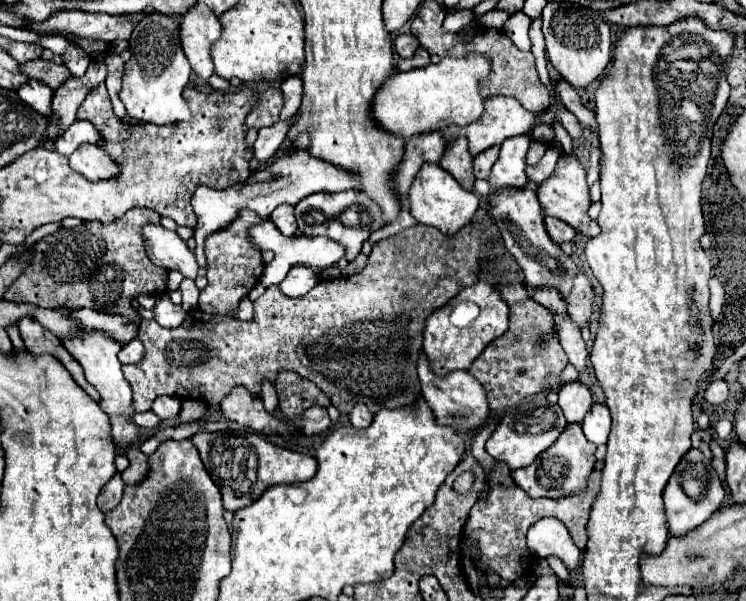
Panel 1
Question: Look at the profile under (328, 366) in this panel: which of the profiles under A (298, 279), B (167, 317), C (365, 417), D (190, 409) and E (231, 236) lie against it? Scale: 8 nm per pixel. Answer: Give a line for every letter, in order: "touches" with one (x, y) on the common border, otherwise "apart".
A: touches (295, 297)
B: touches (169, 327)
C: touches (364, 405)
D: touches (199, 400)
E: touches (215, 314)

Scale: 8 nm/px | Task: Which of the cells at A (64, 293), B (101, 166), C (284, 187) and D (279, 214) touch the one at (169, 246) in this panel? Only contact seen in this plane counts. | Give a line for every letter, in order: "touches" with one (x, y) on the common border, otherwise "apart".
A: touches (145, 249)
B: apart
C: touches (196, 260)
D: apart

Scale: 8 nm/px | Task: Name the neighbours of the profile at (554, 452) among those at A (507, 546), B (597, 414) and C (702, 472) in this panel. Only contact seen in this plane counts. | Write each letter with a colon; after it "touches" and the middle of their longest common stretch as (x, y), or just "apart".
A: touches (551, 497)
B: touches (586, 436)
C: apart

